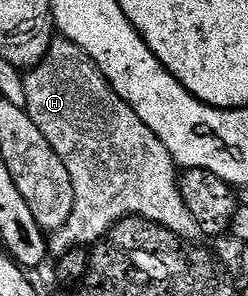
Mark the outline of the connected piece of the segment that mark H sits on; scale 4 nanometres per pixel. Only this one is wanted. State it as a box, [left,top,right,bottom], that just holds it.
[23,36,200,254]

